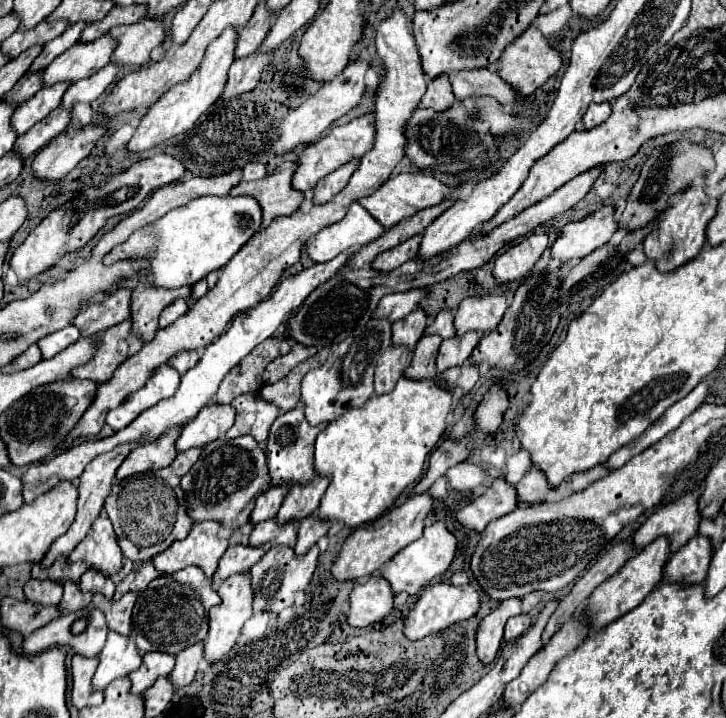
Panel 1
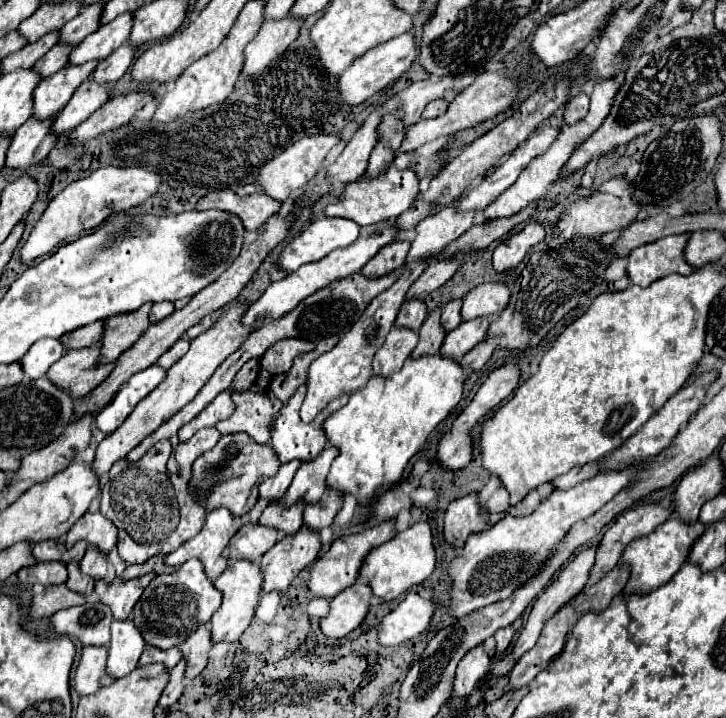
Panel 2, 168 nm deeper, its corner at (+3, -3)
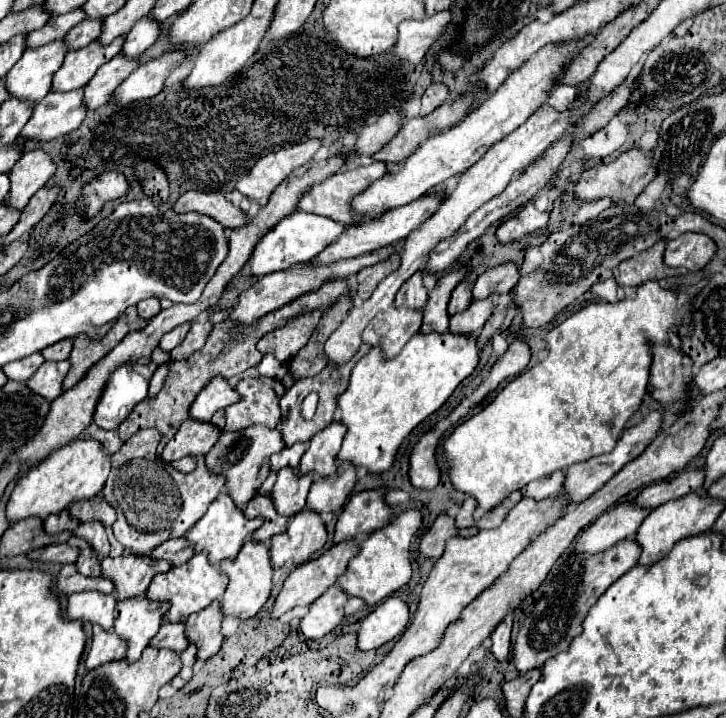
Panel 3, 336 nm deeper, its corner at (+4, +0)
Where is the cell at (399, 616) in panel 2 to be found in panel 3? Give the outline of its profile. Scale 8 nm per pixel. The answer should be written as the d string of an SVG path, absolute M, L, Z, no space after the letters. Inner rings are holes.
M398 596L386 598L374 612L370 612L362 620L362 628L358 632L358 648L374 650L382 644L400 636L410 624L410 608Z

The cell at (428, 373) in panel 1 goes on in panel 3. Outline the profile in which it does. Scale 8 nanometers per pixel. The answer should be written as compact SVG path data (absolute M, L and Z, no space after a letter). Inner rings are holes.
M456 270L456 272L444 274L438 280L436 288L428 296L426 308L422 310L424 324L420 328L420 334L432 334L432 332L446 332L448 330L448 318L450 316L446 312L446 306L448 306L452 290L462 282L462 278L464 278L464 272Z

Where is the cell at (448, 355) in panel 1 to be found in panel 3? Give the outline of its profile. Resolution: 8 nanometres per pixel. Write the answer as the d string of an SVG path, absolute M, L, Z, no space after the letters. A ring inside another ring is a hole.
M492 294L490 298L482 302L472 302L462 314L454 314L450 318L450 332L452 334L466 334L466 336L478 336L482 326L492 316L494 308L498 306L498 294Z

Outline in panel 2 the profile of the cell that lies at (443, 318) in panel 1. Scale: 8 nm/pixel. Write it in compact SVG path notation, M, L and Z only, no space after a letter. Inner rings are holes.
M453 299L443 307L443 315L441 315L441 325L445 331L455 329L461 323L461 299Z

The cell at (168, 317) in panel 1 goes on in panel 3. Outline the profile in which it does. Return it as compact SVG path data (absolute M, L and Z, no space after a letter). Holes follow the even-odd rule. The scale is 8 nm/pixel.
M146 298L146 300L138 302L138 314L140 314L144 320L154 318L160 310L162 310L162 308L160 308L160 300L158 300L158 298Z

